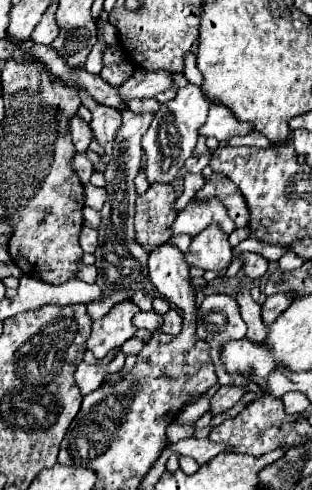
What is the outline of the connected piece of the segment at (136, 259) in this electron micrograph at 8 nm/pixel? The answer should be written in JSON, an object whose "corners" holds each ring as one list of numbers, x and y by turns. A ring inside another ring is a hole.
{"corners":[[123,111,123,125,117,131,113,141,113,157,115,161,109,163,105,171,107,179,107,203,101,209,101,227,99,227,99,247,95,253,95,267,97,267,97,285,103,293,99,301,87,305,87,311,93,321,101,319,109,309,121,301,131,299,137,291,145,287,147,281,147,253,141,245,135,243,135,229,133,229,133,213,135,213,135,185,133,179,141,167,141,137,149,129,153,121,153,113,133,113]]}

